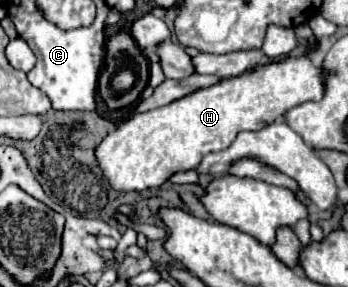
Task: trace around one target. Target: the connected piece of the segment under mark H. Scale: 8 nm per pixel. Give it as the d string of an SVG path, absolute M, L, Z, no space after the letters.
M308 56L286 58L284 62L260 66L236 78L226 78L220 84L192 92L192 96L174 100L168 106L134 114L130 120L126 120L120 128L110 132L100 142L100 146L94 152L96 164L116 192L142 192L148 188L156 188L168 182L170 176L174 176L176 172L194 170L206 154L226 150L236 140L238 132L260 130L276 120L282 120L288 108L294 108L296 104L304 104L310 100L320 100L320 96L324 96L324 70L314 66Z

